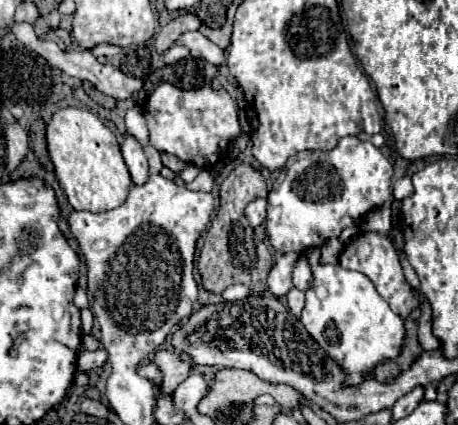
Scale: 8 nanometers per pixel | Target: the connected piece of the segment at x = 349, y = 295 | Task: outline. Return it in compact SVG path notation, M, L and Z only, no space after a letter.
M319 249L309 251L313 281L305 293L307 299L305 299L305 309L301 313L301 323L311 333L311 337L325 349L325 353L347 371L347 385L359 385L363 381L363 377L367 373L371 373L379 361L389 361L399 355L399 351L403 347L403 337L405 337L403 319L391 311L389 303L377 293L377 289L373 287L369 277L361 275L359 271L343 269L339 263L323 265L319 261L319 257L321 257Z

